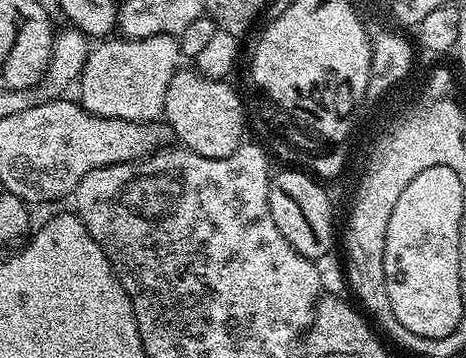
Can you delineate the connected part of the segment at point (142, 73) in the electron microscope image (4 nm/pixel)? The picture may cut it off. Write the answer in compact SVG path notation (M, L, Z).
M164 34L139 40L114 39L103 39L91 47L77 85L82 107L104 118L157 121L164 113L168 82L180 68L177 39Z

